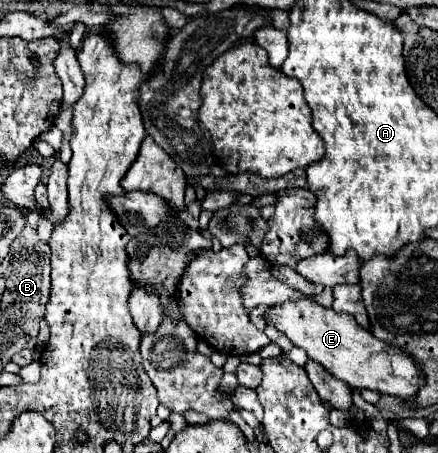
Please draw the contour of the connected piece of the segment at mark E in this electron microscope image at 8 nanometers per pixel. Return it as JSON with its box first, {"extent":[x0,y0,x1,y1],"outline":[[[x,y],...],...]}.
{"extent":[263,298,419,400],"outline":[[[299,298],[269,306],[263,318],[267,324],[273,324],[279,332],[283,332],[297,348],[305,350],[311,360],[319,362],[335,378],[345,380],[351,388],[369,388],[401,400],[411,398],[411,394],[419,388],[419,384],[411,384],[391,372],[391,346],[379,342],[373,334],[369,334],[369,330],[361,328],[351,314],[335,312],[333,308],[325,308],[311,298]]]}

